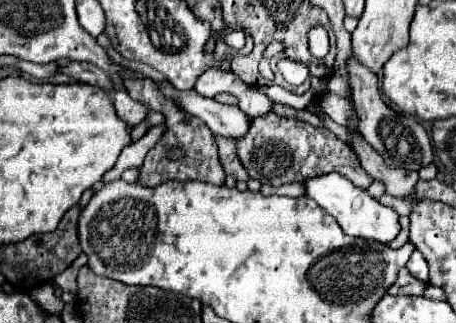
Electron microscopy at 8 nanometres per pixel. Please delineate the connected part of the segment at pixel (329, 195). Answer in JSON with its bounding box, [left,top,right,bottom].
[305,172,401,244]

